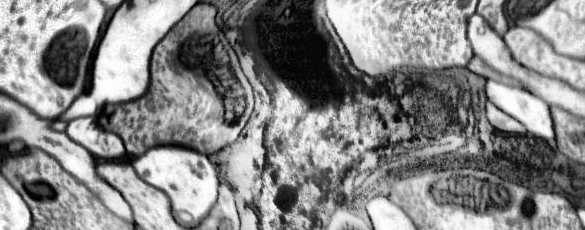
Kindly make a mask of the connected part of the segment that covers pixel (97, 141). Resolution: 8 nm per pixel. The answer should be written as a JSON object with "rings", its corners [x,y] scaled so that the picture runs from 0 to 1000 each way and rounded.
{"rings":[[[130,513],[120,522],[120,548],[113,565],[113,583],[140,626],[154,670],[161,670],[164,687],[178,687],[178,696],[202,696],[215,670],[215,643],[209,626],[209,600],[195,574],[181,574],[168,548],[164,522],[157,513]]]}

